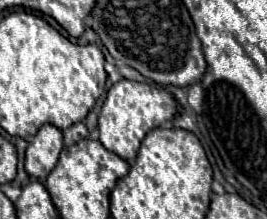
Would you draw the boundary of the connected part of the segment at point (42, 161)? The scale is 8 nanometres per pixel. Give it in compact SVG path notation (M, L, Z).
M54 125L40 127L40 131L34 135L34 141L26 149L26 161L24 161L26 173L44 181L48 173L56 167L62 147L64 143L60 129L56 129Z

